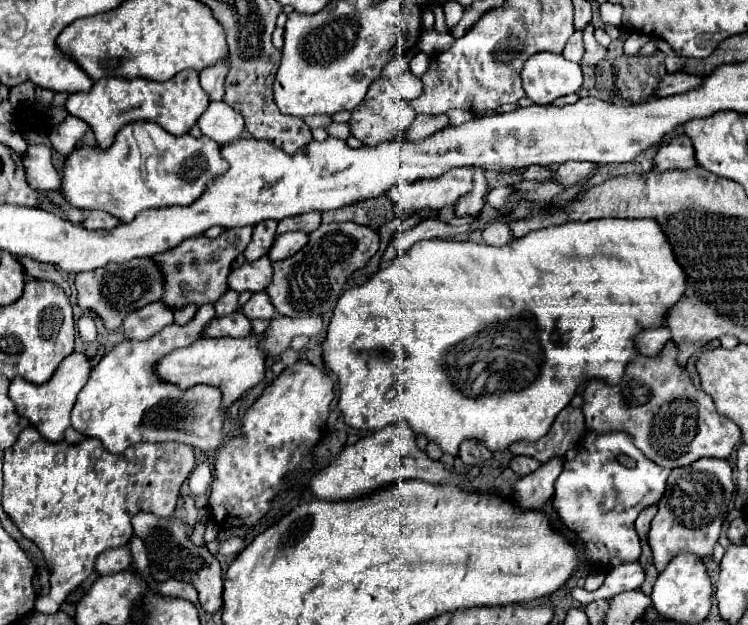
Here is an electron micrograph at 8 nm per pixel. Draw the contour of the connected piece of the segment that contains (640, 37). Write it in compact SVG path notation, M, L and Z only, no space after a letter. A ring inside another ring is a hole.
M634 32L628 40L624 42L624 54L638 54L640 48L650 40L650 36L646 34Z

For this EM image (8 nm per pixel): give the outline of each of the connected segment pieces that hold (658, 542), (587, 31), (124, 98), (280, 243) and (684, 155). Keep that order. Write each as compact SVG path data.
M702 458L690 466L672 470L666 494L658 502L658 514L654 516L648 534L648 542L654 554L654 566L658 568L658 572L662 572L668 566L668 562L680 552L692 552L696 556L712 554L714 544L720 536L722 520L728 514L732 494L732 468L726 460Z
M588 24L584 30L582 30L582 36L584 36L584 58L580 64L588 64L588 66L594 66L598 64L604 54L606 54L606 48L602 48L596 40L594 40L594 26Z
M184 70L166 82L156 82L148 78L134 78L134 80L100 78L98 82L94 82L90 92L70 94L66 110L72 116L78 116L84 122L88 122L96 136L98 146L102 150L108 150L114 142L114 134L122 126L138 120L156 122L174 136L188 134L190 128L196 124L196 120L204 114L208 104L210 104L208 94L202 90L198 74L194 70Z
M304 232L278 234L276 242L272 244L272 250L268 250L268 258L270 258L270 262L284 260L284 258L296 254L306 242L308 242L308 234L304 234Z
M678 134L676 138L672 138L672 142L664 144L656 158L654 158L654 166L656 170L664 172L664 170L688 170L688 168L696 168L696 156L694 156L694 146L692 140L686 134Z

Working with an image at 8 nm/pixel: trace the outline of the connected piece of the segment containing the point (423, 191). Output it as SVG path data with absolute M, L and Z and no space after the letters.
M456 168L456 170L448 170L448 174L442 174L440 178L422 178L422 182L392 186L392 190L386 194L386 198L396 208L404 208L404 210L410 210L410 212L418 212L418 210L424 210L424 208L440 210L444 206L452 206L470 188L472 188L472 172L468 168Z

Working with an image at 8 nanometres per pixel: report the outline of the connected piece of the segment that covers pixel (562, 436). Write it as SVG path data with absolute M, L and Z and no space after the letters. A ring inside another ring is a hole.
M566 406L554 420L550 432L536 442L514 442L508 450L512 454L524 454L536 458L538 462L548 462L554 456L564 458L564 454L580 442L586 432L584 414L580 408Z

